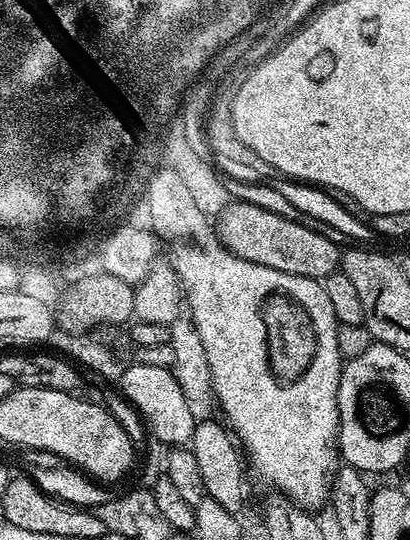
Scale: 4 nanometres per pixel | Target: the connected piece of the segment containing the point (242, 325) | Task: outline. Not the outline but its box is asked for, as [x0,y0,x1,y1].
[145,171,345,512]

